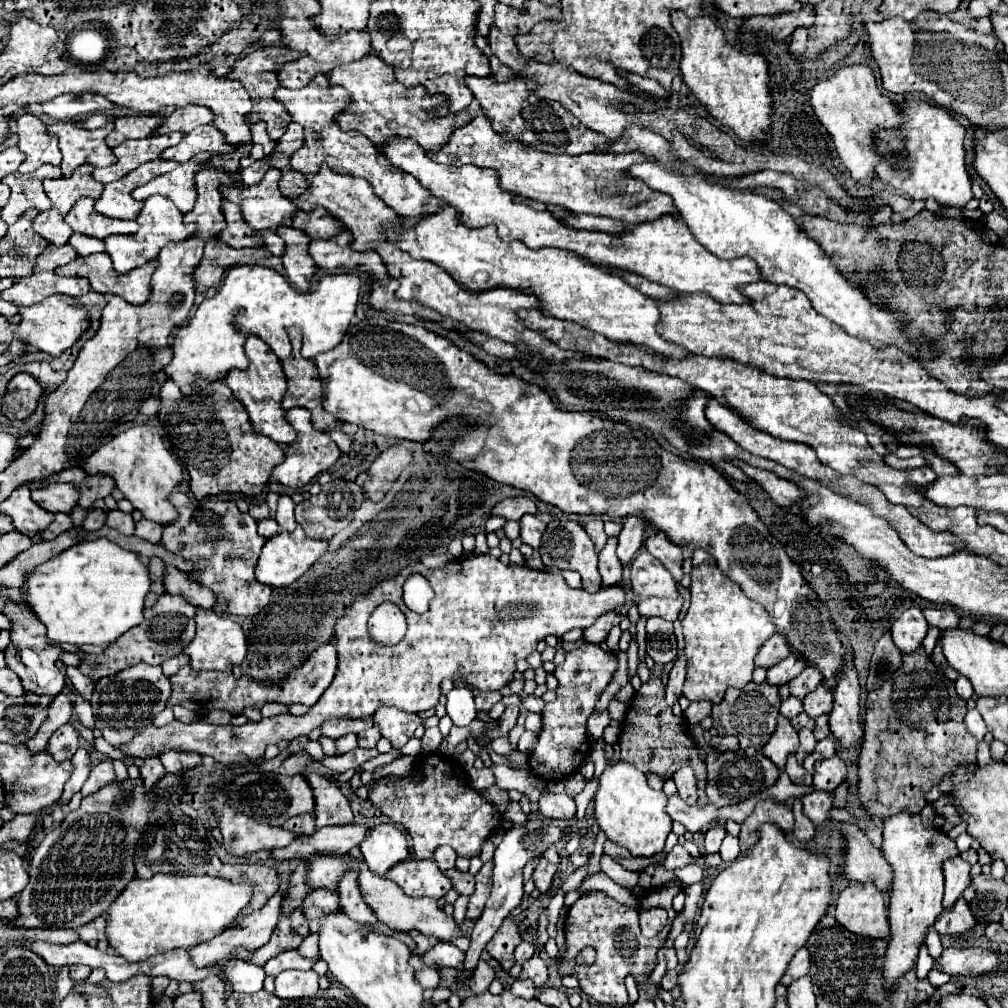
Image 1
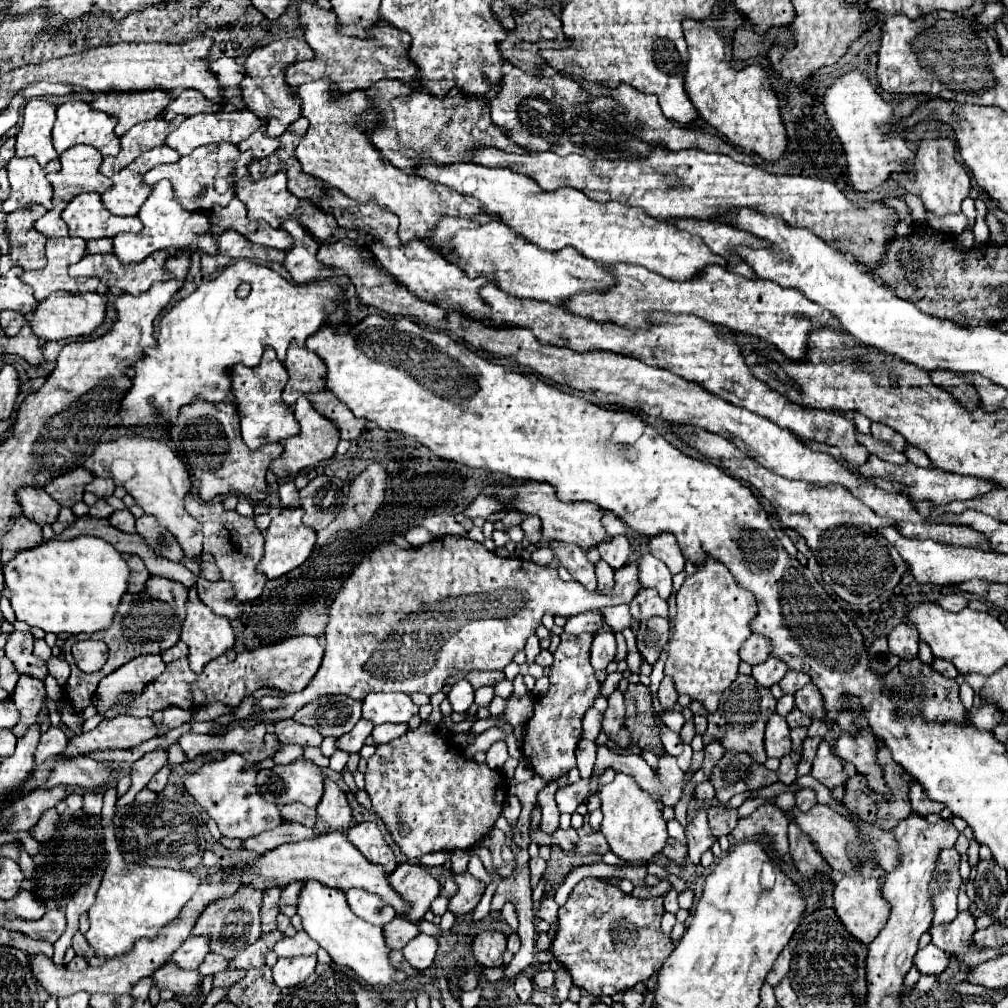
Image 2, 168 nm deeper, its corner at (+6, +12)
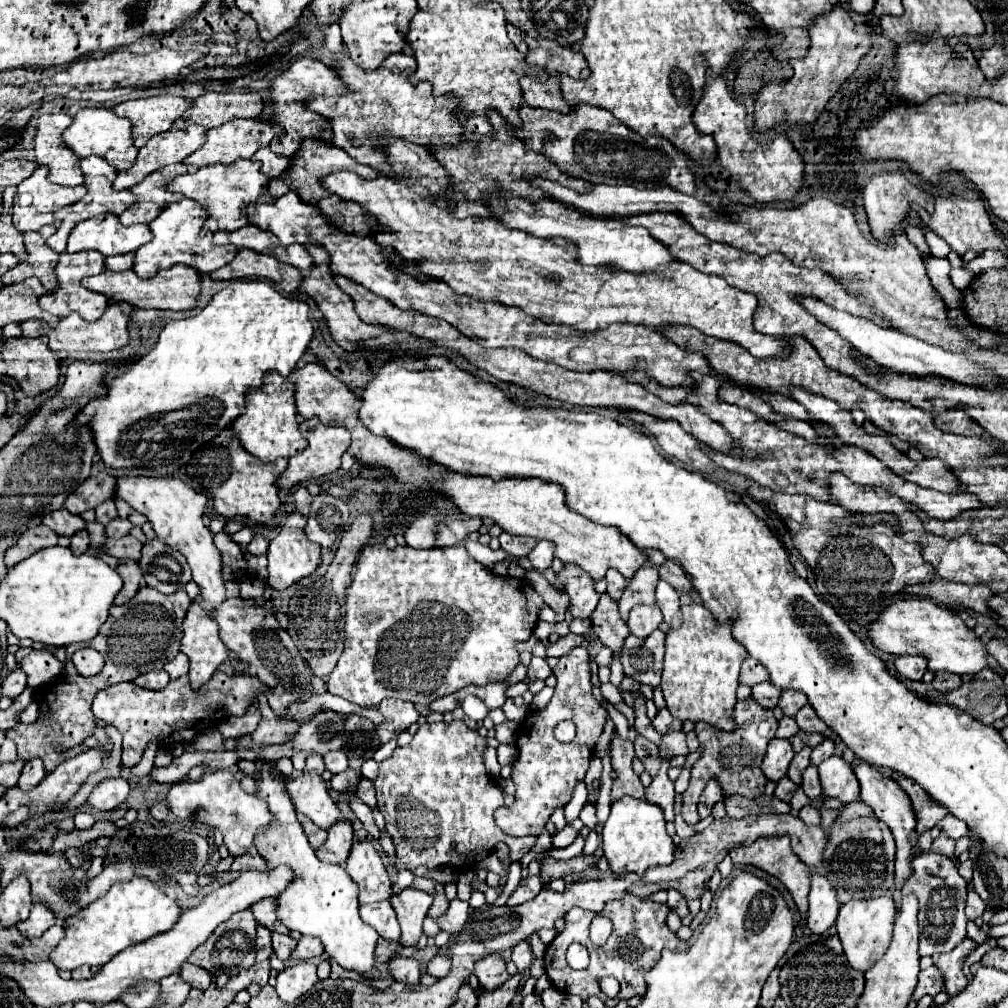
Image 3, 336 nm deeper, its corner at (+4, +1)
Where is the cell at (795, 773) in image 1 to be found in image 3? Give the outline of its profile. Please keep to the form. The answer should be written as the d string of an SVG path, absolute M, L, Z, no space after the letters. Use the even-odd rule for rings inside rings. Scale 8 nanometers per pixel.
M785 776L785 778L781 778L781 780L777 782L775 796L777 796L779 800L783 800L783 802L789 802L789 800L793 798L793 794L795 794L797 788L799 788L799 786L797 786L795 782L791 782L791 780Z

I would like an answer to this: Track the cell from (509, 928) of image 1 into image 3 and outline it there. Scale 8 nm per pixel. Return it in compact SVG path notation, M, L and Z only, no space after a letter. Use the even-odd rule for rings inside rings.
M489 954L485 958L481 958L479 962L475 962L475 976L479 978L479 984L485 990L493 990L499 988L507 978L507 970L505 970L505 960L501 954Z

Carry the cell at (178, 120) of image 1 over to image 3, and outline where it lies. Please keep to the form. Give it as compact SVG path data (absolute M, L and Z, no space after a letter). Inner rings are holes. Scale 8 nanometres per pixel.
M209 92L193 100L191 108L173 124L175 130L185 130L191 124L215 128L235 118L257 118L263 110L259 94L215 94Z

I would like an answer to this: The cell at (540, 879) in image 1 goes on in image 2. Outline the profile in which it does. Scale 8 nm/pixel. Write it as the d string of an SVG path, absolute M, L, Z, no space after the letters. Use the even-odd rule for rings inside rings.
M533 857L533 859L529 861L529 867L531 867L531 887L535 887L535 885L539 883L541 875L545 873L547 863L545 863L541 857Z

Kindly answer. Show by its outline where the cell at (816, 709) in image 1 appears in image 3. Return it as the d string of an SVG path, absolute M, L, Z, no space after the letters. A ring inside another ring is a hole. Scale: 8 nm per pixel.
M805 704L797 714L795 714L797 726L805 732L825 732L827 724L823 724L823 720L819 720L819 716L815 714L815 710L811 708L811 704Z

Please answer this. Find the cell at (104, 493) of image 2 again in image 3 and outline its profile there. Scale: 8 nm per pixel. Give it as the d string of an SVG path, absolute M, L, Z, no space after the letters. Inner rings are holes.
M109 498L109 500L105 500L103 504L99 504L99 506L95 508L95 514L97 514L97 522L101 522L101 524L105 526L111 518L115 518L115 516L117 516L115 500L113 500L113 498Z

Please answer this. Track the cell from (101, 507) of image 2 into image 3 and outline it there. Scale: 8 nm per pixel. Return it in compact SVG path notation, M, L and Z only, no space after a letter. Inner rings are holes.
M115 518L115 520L111 520L111 522L105 526L107 538L125 536L125 534L129 534L129 530L131 530L131 522L129 522L129 520L123 520L123 518Z

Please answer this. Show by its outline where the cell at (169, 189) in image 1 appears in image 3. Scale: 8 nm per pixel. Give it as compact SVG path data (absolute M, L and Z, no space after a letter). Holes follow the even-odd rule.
M235 160L233 164L211 164L207 168L199 168L193 174L177 176L171 184L167 184L167 192L179 192L203 208L207 208L209 218L203 224L203 230L237 230L247 224L247 204L255 202L263 190L267 188L267 176L259 172L259 164L251 160Z

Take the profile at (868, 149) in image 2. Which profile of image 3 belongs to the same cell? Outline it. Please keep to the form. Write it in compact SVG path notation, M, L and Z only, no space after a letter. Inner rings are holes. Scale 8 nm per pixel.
M901 170L881 172L879 176L873 176L863 188L863 202L865 202L865 210L867 210L871 232L873 232L873 236L877 240L883 240L883 242L887 242L889 236L893 234L895 226L905 220L911 202L917 202L925 210L933 210L933 196L929 192L921 190L919 186L913 186Z

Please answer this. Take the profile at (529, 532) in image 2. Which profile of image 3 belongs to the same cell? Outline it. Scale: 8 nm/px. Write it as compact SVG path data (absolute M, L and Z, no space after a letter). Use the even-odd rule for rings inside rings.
M539 540L537 542L537 546L529 552L529 560L531 560L531 564L533 564L533 568L535 570L539 570L539 572L543 572L545 568L549 568L551 566L551 560L553 560L553 544L551 542L547 542L547 540Z

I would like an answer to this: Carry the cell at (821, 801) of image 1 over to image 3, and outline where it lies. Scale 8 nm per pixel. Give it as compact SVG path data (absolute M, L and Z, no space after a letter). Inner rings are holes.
M803 806L803 808L799 810L799 818L801 818L807 826L817 826L817 824L821 822L821 814L819 814L819 810L813 808L813 806Z

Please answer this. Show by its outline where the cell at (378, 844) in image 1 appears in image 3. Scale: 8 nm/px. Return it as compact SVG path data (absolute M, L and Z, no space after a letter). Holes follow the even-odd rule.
M363 840L353 844L351 854L345 862L345 870L353 878L353 882L359 886L361 904L373 904L373 902L391 898L393 894L391 880L383 866L381 854L375 850L371 842Z

